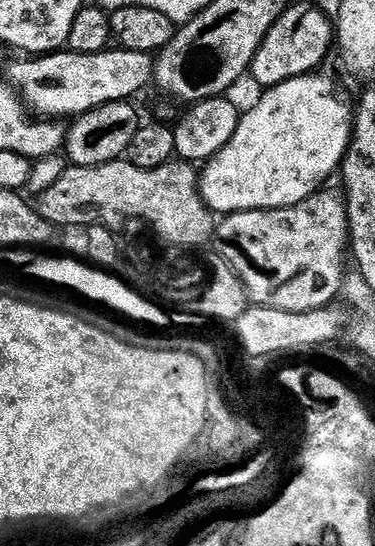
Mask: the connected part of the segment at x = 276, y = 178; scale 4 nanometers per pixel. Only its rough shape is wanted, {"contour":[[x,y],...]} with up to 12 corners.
{"contour":[[322,74],[264,89],[204,165],[217,214],[303,202],[354,113]]}

